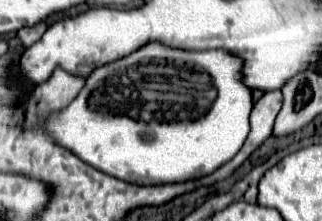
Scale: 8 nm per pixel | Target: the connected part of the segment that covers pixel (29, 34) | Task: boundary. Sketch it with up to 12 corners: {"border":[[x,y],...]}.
{"border":[[47,24],[21,28],[17,32],[23,46],[29,48],[43,36]]}

